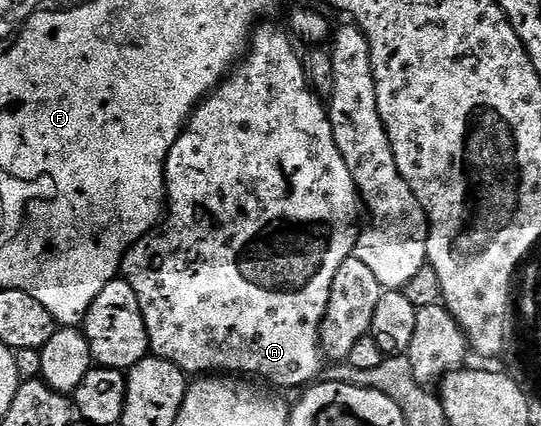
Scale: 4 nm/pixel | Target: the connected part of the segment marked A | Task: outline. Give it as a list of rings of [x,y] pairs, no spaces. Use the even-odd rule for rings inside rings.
[[[256,26],[241,62],[196,107],[183,132],[177,137],[165,168],[165,218],[155,230],[138,239],[127,250],[121,264],[121,275],[131,286],[133,293],[137,293],[137,301],[145,317],[147,336],[151,339],[150,354],[154,358],[177,365],[191,377],[199,377],[204,373],[234,373],[239,377],[264,379],[259,381],[264,384],[272,383],[267,385],[275,389],[303,389],[314,384],[325,367],[323,348],[319,346],[319,330],[325,317],[325,309],[329,305],[329,289],[333,289],[333,277],[337,277],[337,269],[341,269],[341,265],[352,258],[355,250],[355,222],[359,219],[359,207],[361,211],[361,196],[335,145],[328,108],[311,90],[300,52],[295,52],[295,47],[291,44],[292,36],[279,27],[263,26]]]

